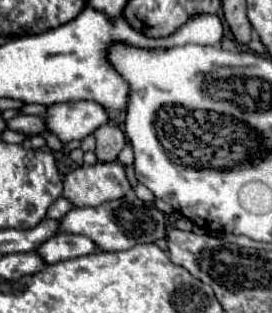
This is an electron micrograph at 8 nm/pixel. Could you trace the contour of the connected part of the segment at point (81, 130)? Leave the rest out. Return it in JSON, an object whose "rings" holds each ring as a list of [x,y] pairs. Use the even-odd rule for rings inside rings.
{"rings":[[[82,100],[48,106],[44,120],[46,130],[66,144],[70,140],[82,140],[92,134],[96,128],[108,122],[108,114],[100,104]]]}

